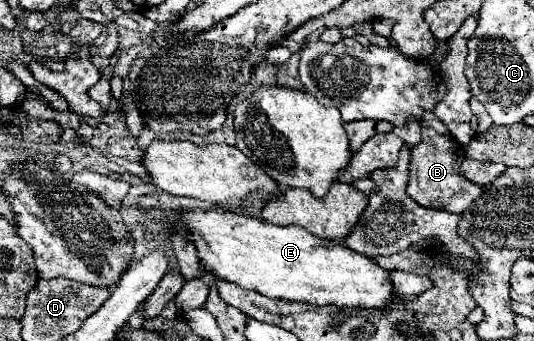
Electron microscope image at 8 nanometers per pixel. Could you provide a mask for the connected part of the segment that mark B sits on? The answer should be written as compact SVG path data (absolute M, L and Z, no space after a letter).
M422 127L422 141L410 151L410 179L406 193L422 207L446 209L448 213L464 213L472 201L476 201L486 187L476 185L460 175L464 161L464 147L448 135L436 133L432 127Z

